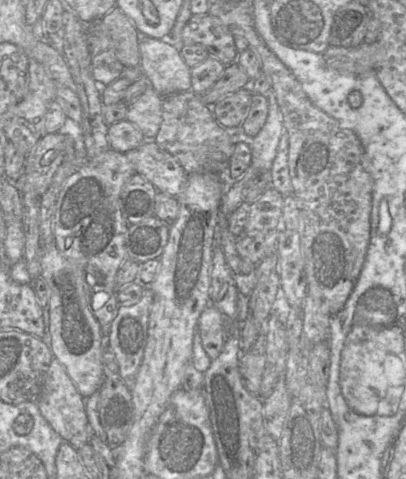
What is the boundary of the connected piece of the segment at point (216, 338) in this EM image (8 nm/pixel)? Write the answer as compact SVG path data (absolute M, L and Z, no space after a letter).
M209 304L198 319L197 329L203 348L211 360L217 358L226 342L224 316L214 305Z

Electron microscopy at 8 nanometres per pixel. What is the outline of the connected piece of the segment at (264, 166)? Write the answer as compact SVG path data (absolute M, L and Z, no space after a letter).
M269 91L268 117L260 132L253 138L251 168L270 171L277 154L280 138L285 131L283 115L279 112L276 96Z

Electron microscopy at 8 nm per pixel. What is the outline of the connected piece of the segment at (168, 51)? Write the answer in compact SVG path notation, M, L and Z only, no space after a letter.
M139 32L140 67L155 91L162 97L191 90L191 68L183 60L180 50L167 41L151 38Z

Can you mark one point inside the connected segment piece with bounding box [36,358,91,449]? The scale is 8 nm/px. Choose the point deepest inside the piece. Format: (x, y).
(60, 403)

